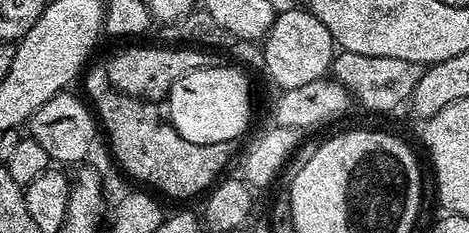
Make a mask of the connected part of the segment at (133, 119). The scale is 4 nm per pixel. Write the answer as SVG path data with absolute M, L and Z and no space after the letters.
M101 66L92 67L89 68L90 76L89 71L85 76L85 98L92 104L93 114L101 130L102 127L106 130L106 139L110 142L110 151L115 161L132 178L147 183L142 184L147 188L155 187L150 189L159 196L171 195L174 199L190 199L198 194L201 196L223 178L222 170L234 159L235 141L216 141L212 145L196 145L192 141L184 141L184 137L180 137L180 133L176 133L170 124L169 118L164 117L163 112L162 115L158 112L157 102L137 99L117 91L104 82Z

